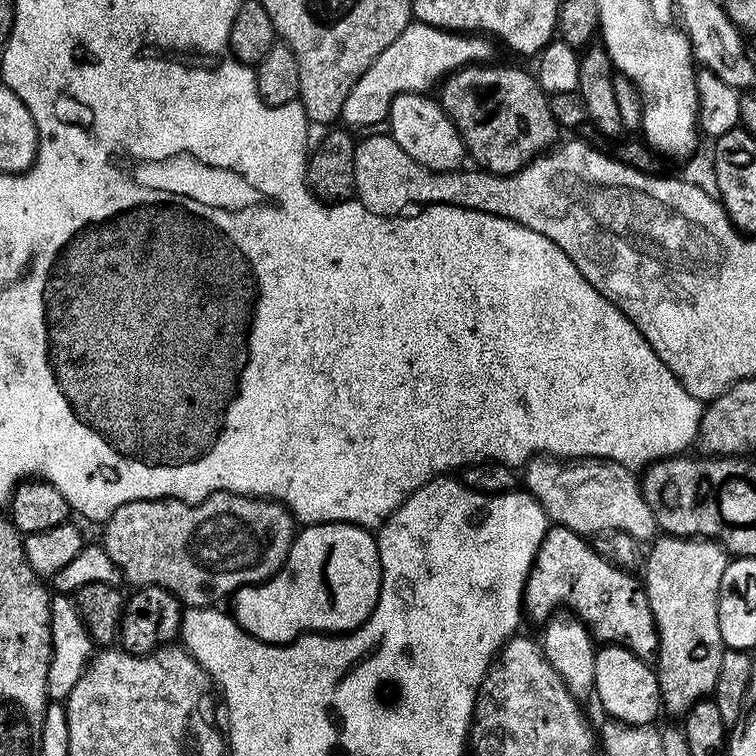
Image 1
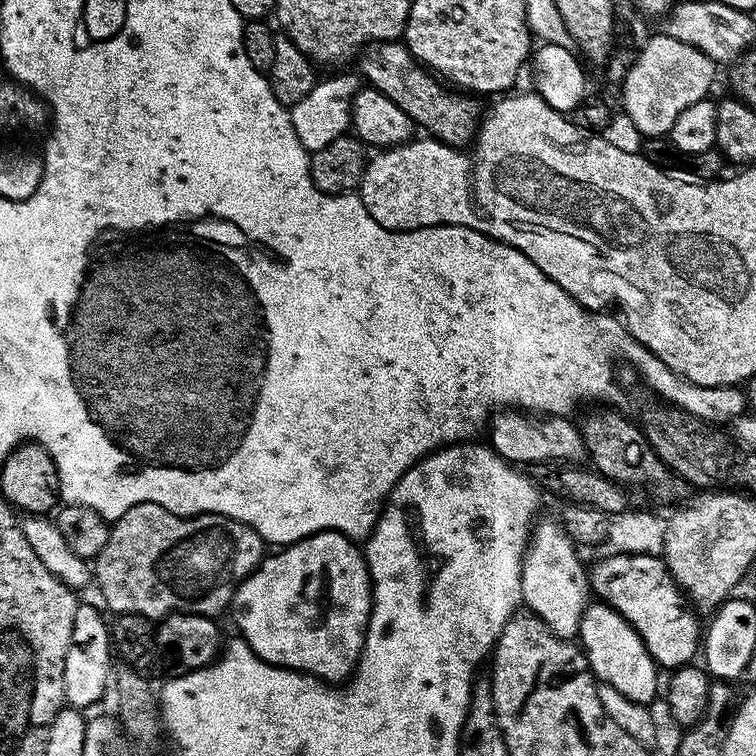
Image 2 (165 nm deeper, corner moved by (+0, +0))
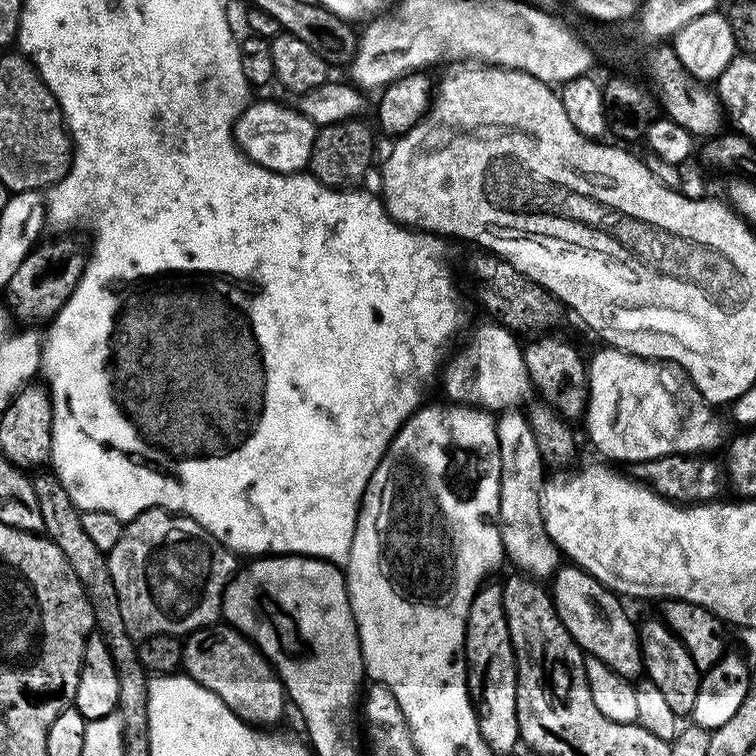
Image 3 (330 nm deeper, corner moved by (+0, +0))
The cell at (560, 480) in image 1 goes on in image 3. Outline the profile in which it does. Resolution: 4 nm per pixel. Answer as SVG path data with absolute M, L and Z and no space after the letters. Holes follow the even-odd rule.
M488 322L484 324L472 336L472 341L457 354L456 357L449 359L442 368L442 384L444 380L444 392L449 396L447 398L453 405L476 406L487 410L492 414L504 414L513 406L512 400L508 396L517 396L518 399L524 400L528 392L533 391L532 380L526 370L524 361L524 350L519 340L513 333L509 332L503 324L499 322Z

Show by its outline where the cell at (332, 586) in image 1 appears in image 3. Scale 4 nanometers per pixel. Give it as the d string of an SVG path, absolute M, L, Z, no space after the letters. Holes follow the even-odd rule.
M276 554L273 557L273 560L260 558L260 568L264 568L264 576L260 576L260 580L256 580L256 576L252 576L252 580L248 580L248 576L244 576L244 580L240 580L240 584L228 585L227 590L224 592L222 616L231 627L244 633L268 657L268 662L276 669L276 674L280 677L291 703L293 705L304 704L304 708L299 715L301 717L312 716L312 724L306 729L306 732L310 737L310 744L320 744L320 749L316 752L332 752L332 744L336 744L336 728L340 728L340 724L336 724L336 720L348 720L348 711L357 710L358 697L361 695L360 679L365 679L366 676L364 657L360 654L358 621L352 617L352 600L348 594L346 576L341 569L340 572L336 569L337 565L331 560L317 560L315 556L293 556L291 554Z

